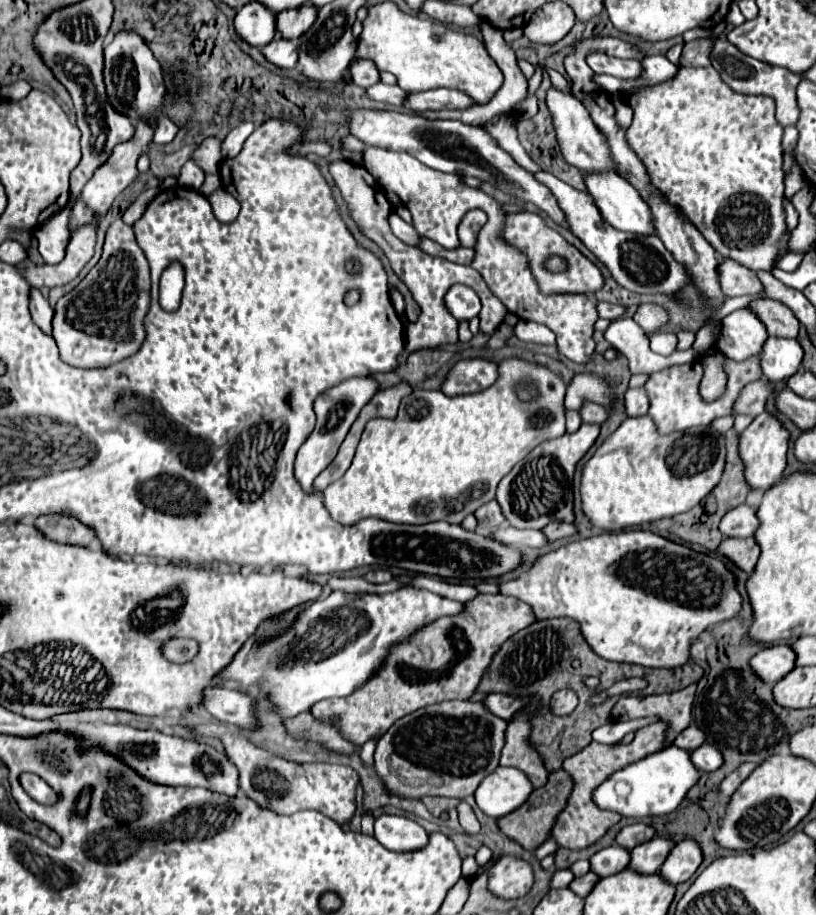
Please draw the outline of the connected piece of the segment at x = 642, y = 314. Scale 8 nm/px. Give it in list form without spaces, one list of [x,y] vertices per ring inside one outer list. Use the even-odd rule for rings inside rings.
[[[642,303],[636,313],[634,313],[634,321],[646,331],[646,333],[652,333],[652,331],[658,331],[666,321],[668,321],[668,313],[664,307],[660,305],[654,305],[654,303]]]

